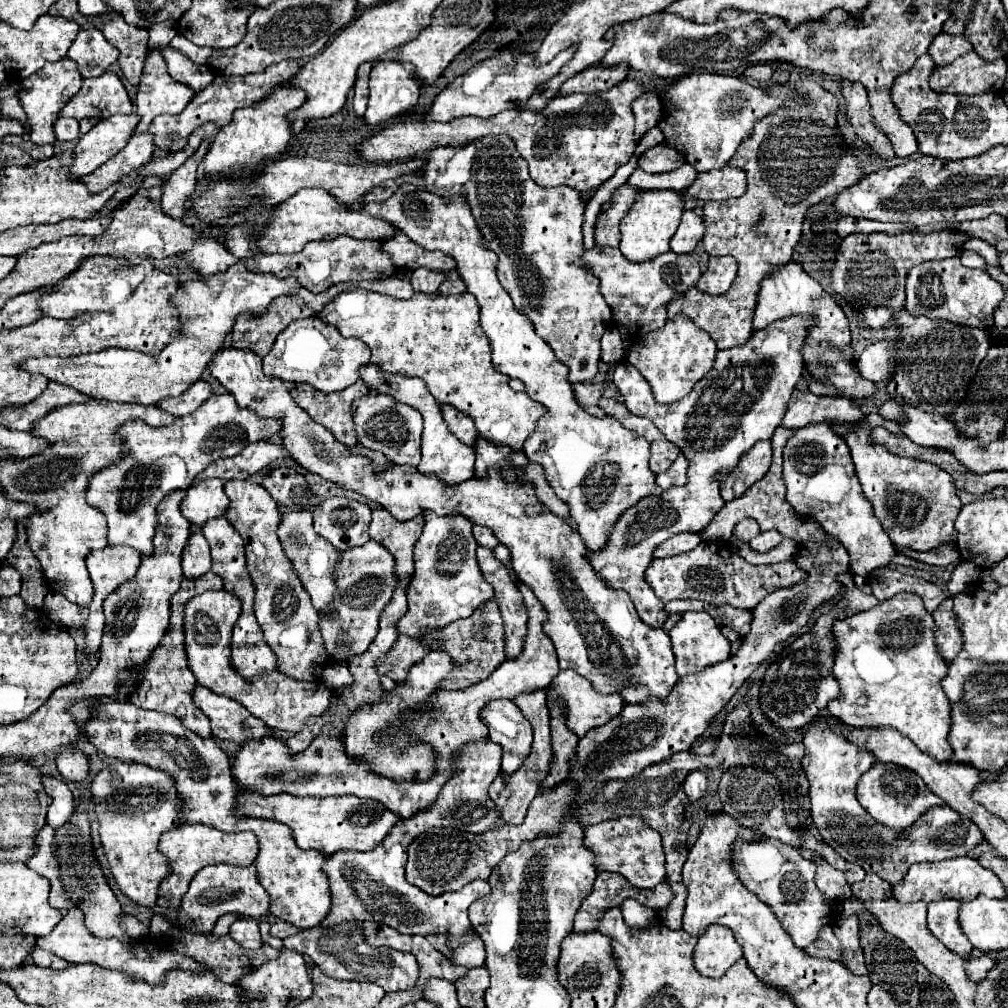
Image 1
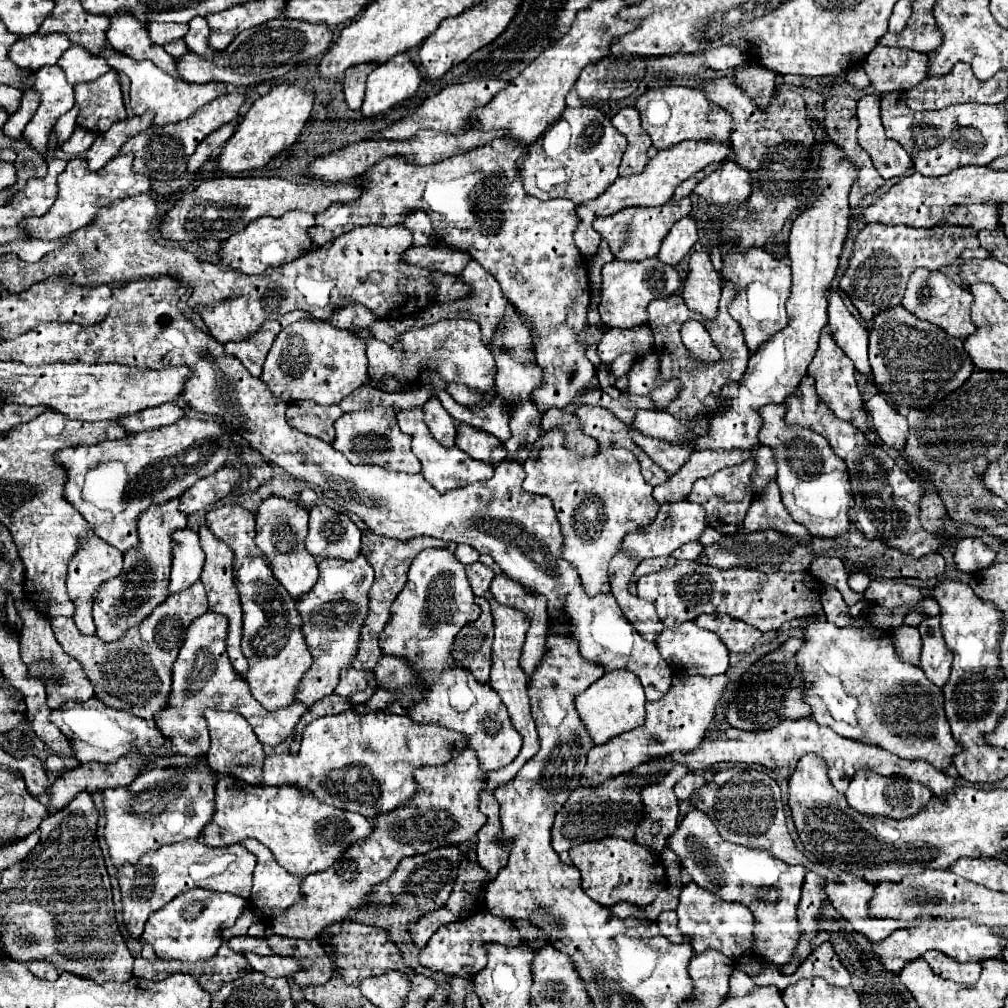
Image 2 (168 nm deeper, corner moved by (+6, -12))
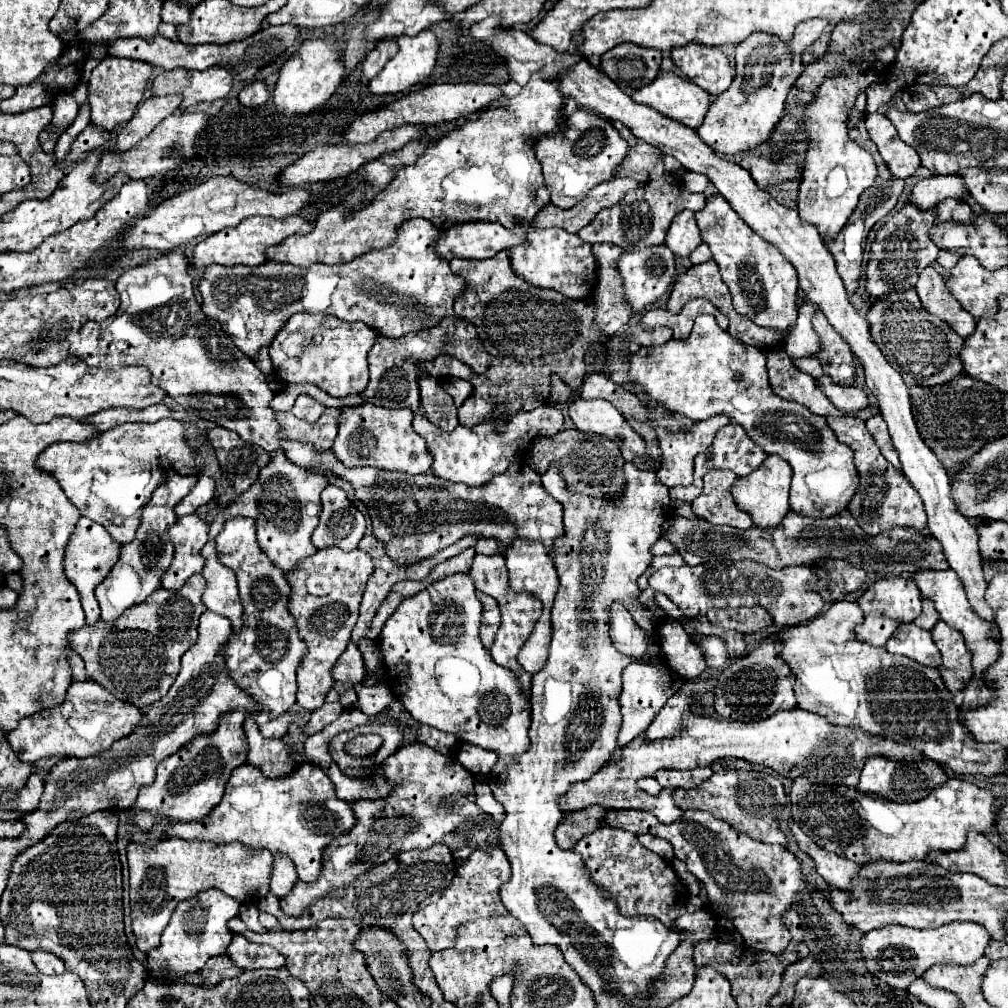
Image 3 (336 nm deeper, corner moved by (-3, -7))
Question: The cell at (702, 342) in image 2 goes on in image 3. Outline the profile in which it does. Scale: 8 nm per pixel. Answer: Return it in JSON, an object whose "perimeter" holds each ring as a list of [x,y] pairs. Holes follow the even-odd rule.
{"perimeter":[[[702,314],[694,320],[694,328],[688,338],[676,340],[654,348],[640,348],[632,356],[630,376],[636,384],[642,386],[642,390],[652,398],[662,402],[668,410],[684,414],[692,420],[706,420],[714,414],[726,414],[730,420],[740,424],[746,434],[760,444],[760,448],[766,454],[776,454],[782,460],[786,460],[792,470],[792,488],[790,488],[790,506],[794,512],[810,518],[822,518],[822,516],[834,516],[846,510],[848,502],[852,500],[856,488],[858,488],[858,474],[852,458],[852,450],[836,440],[834,430],[830,430],[828,422],[822,416],[810,414],[802,404],[788,402],[784,398],[778,398],[768,384],[766,374],[766,352],[746,346],[740,340],[732,338],[726,330],[722,330],[714,316]]]}

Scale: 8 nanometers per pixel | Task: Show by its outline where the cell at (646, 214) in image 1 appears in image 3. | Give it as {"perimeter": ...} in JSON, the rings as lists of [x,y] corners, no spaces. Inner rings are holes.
{"perimeter":[[[664,178],[650,180],[646,186],[638,190],[626,192],[622,202],[618,202],[618,206],[600,210],[596,218],[580,230],[578,236],[588,244],[610,242],[620,246],[622,250],[642,250],[664,242],[668,226],[678,212],[682,212],[684,208],[702,208],[702,206],[704,206],[704,194],[692,194],[688,190],[682,190],[682,184],[672,184]]]}

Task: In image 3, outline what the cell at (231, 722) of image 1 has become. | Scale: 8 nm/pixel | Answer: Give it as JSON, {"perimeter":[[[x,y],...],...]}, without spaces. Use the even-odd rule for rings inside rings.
{"perimeter":[[[252,716],[246,718],[244,732],[246,732],[248,744],[250,744],[248,764],[258,766],[268,778],[286,776],[294,770],[294,760],[290,756],[292,750],[286,746],[286,742],[274,740],[274,738],[264,738]]]}

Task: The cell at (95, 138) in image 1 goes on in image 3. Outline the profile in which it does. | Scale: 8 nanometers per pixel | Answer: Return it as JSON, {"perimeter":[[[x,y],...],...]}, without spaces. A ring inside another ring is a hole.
{"perimeter":[[[152,96],[146,102],[138,106],[138,114],[118,132],[116,136],[116,152],[130,150],[136,142],[140,142],[144,136],[148,136],[164,118],[174,114],[180,108],[182,96]]]}

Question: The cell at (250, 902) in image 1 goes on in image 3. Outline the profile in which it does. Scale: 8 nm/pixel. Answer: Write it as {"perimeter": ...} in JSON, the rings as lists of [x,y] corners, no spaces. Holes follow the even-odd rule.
{"perimeter":[[[206,890],[190,900],[180,902],[170,918],[170,924],[162,932],[160,948],[150,950],[148,954],[148,970],[152,972],[152,980],[162,982],[164,970],[176,976],[194,974],[202,970],[208,958],[222,956],[232,940],[232,932],[228,930],[226,922],[238,914],[238,908],[240,904],[220,890]]]}

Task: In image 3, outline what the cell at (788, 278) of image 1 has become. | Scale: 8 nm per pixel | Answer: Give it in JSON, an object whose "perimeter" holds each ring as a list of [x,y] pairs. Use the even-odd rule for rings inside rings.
{"perimeter":[[[720,194],[706,198],[706,206],[696,212],[696,224],[702,232],[702,240],[710,246],[720,266],[722,280],[732,294],[736,312],[748,316],[758,326],[776,328],[780,332],[794,326],[798,318],[798,276],[794,266],[782,258],[780,250],[758,236]]]}

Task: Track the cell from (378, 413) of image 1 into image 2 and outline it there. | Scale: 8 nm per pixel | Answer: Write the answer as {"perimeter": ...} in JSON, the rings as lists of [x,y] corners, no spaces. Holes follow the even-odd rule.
{"perimeter":[[[371,407],[359,409],[353,413],[345,413],[335,421],[337,437],[333,447],[341,451],[353,465],[379,465],[389,471],[405,471],[419,473],[419,459],[411,451],[411,439],[405,435],[395,419],[395,411],[391,407]]]}

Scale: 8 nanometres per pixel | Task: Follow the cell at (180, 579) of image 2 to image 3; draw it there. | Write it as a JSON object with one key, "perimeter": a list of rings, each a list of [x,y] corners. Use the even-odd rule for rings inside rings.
{"perimeter":[[[190,514],[178,518],[168,534],[174,544],[174,558],[166,574],[162,574],[162,588],[178,590],[192,574],[202,572],[204,558],[200,550],[208,542],[208,524],[196,514]]]}

